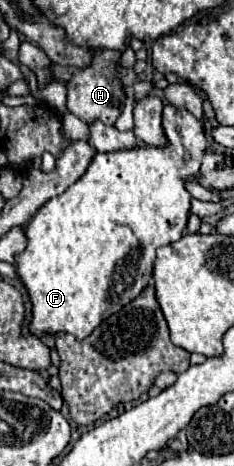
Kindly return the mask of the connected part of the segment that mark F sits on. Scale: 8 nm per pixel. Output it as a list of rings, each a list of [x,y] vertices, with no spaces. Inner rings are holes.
[[[165,105],[163,107],[163,133],[167,139],[165,147],[153,147],[153,145],[139,145],[135,149],[123,149],[123,151],[111,151],[111,153],[95,153],[95,157],[91,159],[87,171],[71,185],[67,187],[65,193],[49,199],[35,215],[33,219],[27,223],[25,231],[27,231],[27,247],[23,253],[17,255],[17,271],[21,281],[25,283],[25,287],[29,289],[31,295],[31,303],[33,303],[33,321],[31,321],[31,333],[33,335],[43,335],[43,333],[71,333],[77,339],[85,339],[105,317],[113,315],[115,311],[121,311],[127,303],[131,303],[151,281],[151,273],[153,273],[153,261],[155,261],[155,251],[163,245],[175,243],[179,241],[179,237],[183,237],[183,231],[187,227],[187,219],[189,219],[189,209],[191,209],[191,193],[185,189],[187,181],[193,181],[199,173],[201,161],[205,151],[209,149],[209,141],[203,129],[203,123],[197,121],[187,109],[175,109],[175,105]]]

